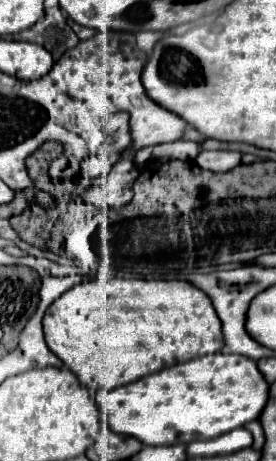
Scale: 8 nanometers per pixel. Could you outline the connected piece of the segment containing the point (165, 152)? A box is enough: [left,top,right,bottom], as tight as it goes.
[132,139,200,165]

